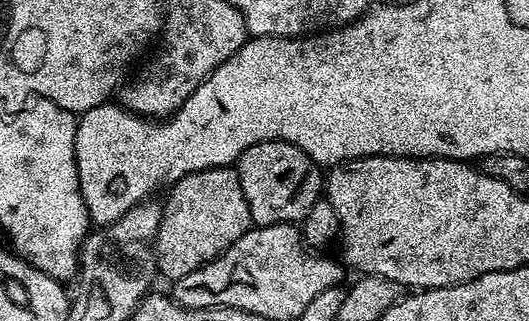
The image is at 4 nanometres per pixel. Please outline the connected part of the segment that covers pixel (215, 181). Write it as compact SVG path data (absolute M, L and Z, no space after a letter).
M233 165L189 171L169 187L168 193L152 251L158 259L158 274L167 280L196 272L252 228L248 200L244 200L244 188L240 188L240 176Z

